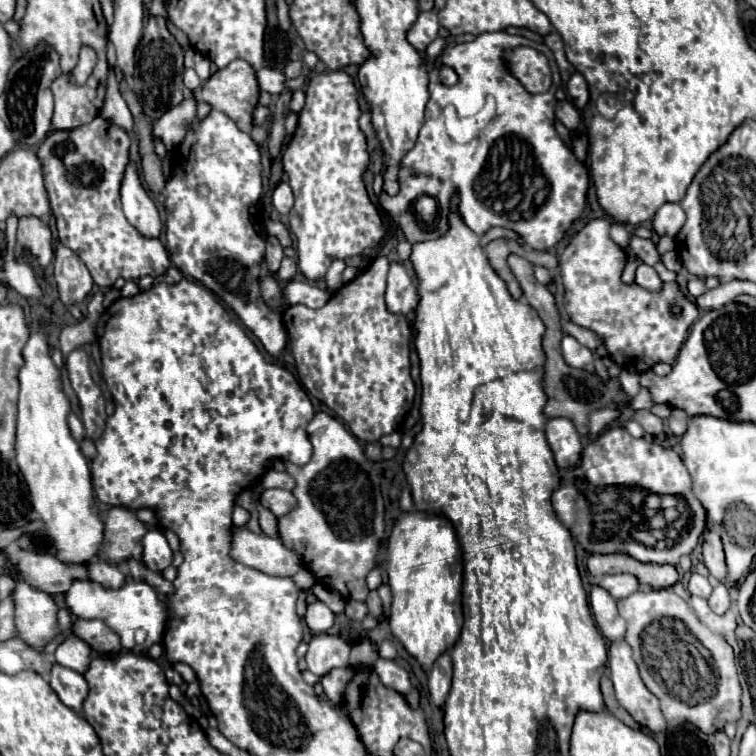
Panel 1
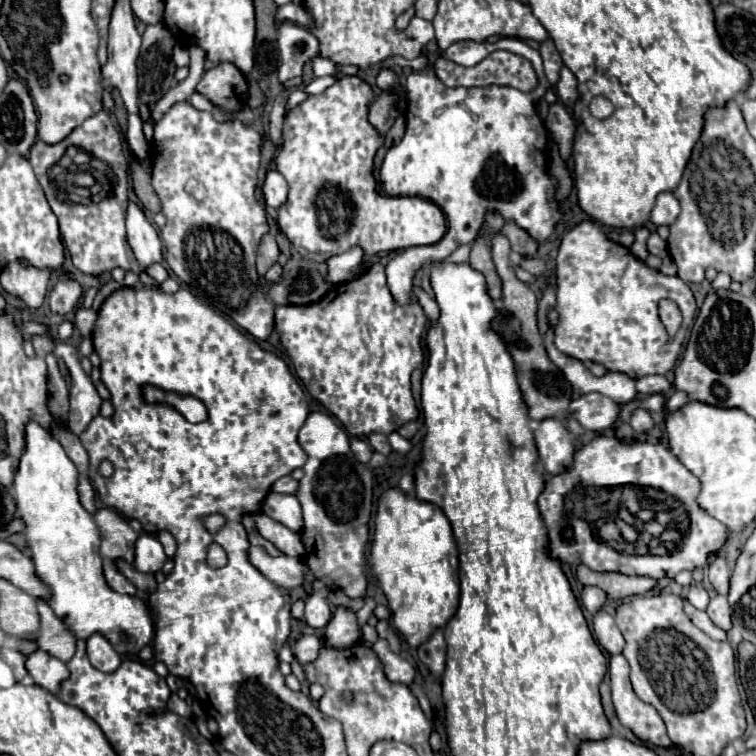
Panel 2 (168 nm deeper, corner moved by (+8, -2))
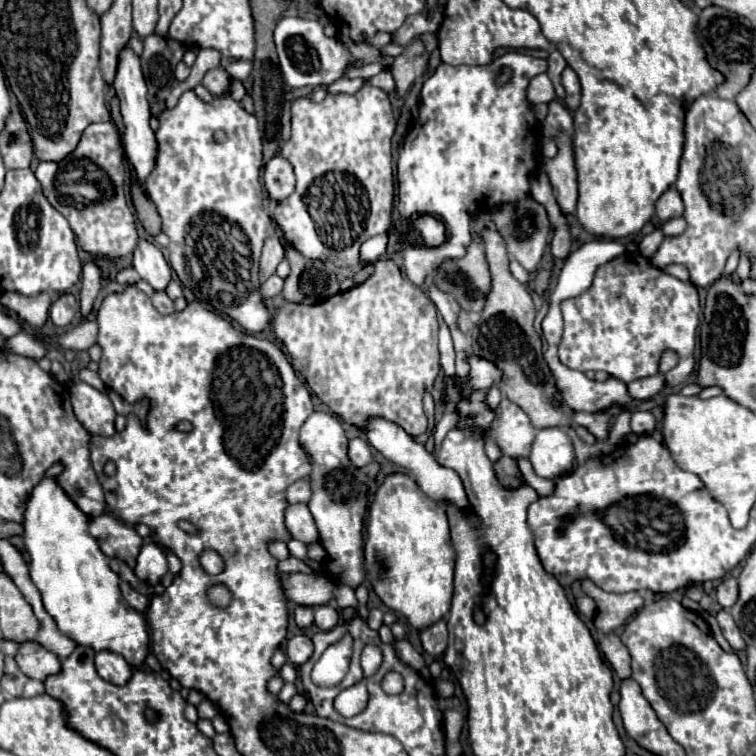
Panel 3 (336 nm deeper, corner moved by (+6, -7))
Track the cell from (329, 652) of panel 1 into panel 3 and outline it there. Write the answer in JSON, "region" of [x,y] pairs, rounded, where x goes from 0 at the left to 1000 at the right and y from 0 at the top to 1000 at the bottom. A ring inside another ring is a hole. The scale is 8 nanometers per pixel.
{"region":[[[390,840],[380,848],[377,864],[380,864],[380,872],[396,882],[414,866],[414,848],[406,840]]]}

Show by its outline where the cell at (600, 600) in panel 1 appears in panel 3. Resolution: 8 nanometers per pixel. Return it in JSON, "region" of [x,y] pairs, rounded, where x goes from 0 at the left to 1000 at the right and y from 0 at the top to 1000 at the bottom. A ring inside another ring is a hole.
{"region":[[[813,837],[798,840],[798,845],[792,848],[792,858],[821,898],[829,898],[835,893],[835,866]]]}

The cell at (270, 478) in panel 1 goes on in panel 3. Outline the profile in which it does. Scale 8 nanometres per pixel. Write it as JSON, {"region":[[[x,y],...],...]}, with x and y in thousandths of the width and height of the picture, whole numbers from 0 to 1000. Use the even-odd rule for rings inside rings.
{"region":[[[403,634],[390,636],[388,642],[382,642],[382,644],[380,644],[377,655],[380,655],[380,663],[382,663],[382,665],[406,665],[406,663],[409,663],[409,657],[411,657],[409,636],[403,636]]]}

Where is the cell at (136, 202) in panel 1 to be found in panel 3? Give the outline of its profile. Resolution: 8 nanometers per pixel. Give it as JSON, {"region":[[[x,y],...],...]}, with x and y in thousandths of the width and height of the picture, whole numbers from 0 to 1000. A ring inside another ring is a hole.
{"region":[[[184,316],[176,332],[176,353],[205,385],[216,385],[226,372],[226,353],[210,327],[194,316]]]}

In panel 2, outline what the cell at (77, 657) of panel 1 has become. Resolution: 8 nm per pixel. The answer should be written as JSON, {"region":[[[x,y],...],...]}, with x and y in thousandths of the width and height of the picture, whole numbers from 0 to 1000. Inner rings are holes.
{"region":[[[49,791],[49,807],[52,807],[52,817],[54,817],[54,833],[52,833],[49,854],[54,852],[54,860],[65,862],[67,868],[73,868],[83,876],[94,873],[94,868],[99,865],[102,844],[70,812],[67,802],[57,791]]]}

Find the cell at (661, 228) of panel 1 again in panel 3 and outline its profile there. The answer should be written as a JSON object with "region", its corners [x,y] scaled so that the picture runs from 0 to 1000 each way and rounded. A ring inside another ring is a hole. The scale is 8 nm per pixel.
{"region":[[[885,247],[872,263],[869,263],[869,287],[874,292],[885,292],[885,290],[893,290],[893,287],[901,287],[903,284],[903,266],[896,255],[893,247]]]}

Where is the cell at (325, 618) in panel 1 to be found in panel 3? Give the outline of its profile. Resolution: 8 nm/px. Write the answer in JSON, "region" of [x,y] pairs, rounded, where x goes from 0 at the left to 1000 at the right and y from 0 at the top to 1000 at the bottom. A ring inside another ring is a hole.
{"region":[[[440,800],[414,803],[414,813],[417,813],[417,827],[427,835],[435,835],[448,824],[448,808]]]}

